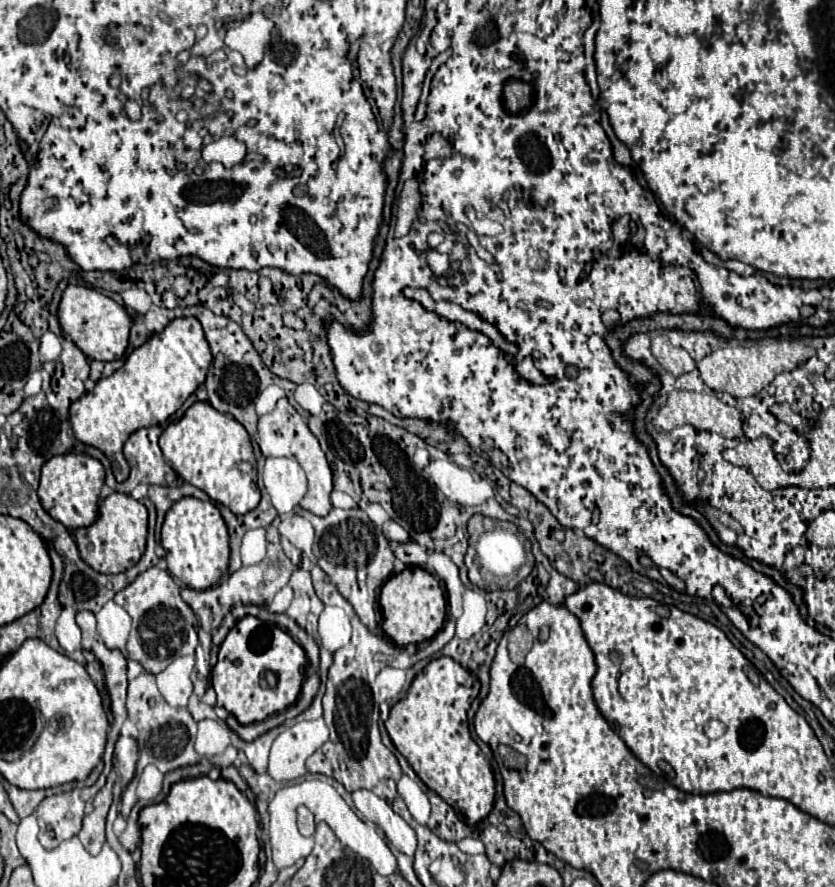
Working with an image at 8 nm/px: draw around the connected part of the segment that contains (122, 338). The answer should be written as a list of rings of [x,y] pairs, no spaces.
[[[68,286],[62,294],[58,306],[58,322],[66,336],[92,360],[120,360],[128,346],[128,332],[130,332],[130,316],[126,314],[124,306],[114,302],[112,298],[98,294],[92,288],[84,286]]]

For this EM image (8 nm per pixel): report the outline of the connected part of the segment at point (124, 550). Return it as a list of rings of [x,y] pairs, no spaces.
[[[112,492],[110,496],[100,502],[98,518],[88,528],[78,528],[74,532],[76,546],[82,554],[82,560],[90,564],[94,570],[102,574],[118,574],[122,570],[128,570],[134,566],[146,548],[146,526],[148,526],[148,512],[146,506],[138,500],[134,500],[128,494]]]

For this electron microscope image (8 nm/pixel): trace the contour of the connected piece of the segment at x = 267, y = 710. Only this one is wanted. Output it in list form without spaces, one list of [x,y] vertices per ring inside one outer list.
[[[244,616],[220,644],[218,662],[212,668],[212,686],[218,694],[218,706],[224,706],[240,724],[260,722],[292,706],[304,682],[306,654],[292,636],[276,624]]]

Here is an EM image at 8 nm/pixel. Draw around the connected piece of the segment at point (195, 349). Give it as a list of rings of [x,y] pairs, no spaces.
[[[196,318],[170,320],[162,332],[148,338],[140,348],[134,348],[122,368],[98,380],[92,392],[86,392],[70,404],[70,422],[76,438],[82,444],[102,450],[112,462],[116,480],[124,482],[128,478],[128,462],[122,446],[128,436],[142,426],[156,426],[170,418],[204,384],[210,364],[212,352],[200,322]]]

